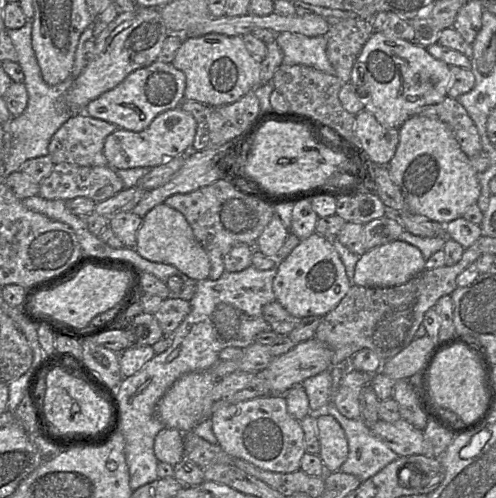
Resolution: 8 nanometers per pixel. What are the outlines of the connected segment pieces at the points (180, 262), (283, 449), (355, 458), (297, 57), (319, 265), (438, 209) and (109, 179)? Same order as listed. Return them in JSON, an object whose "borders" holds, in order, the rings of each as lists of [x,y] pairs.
{"borders":[[[[165,203],[155,206],[142,218],[134,249],[144,259],[174,266],[196,281],[209,276],[210,260],[205,249],[195,238],[184,215]]],[[[265,395],[235,404],[220,405],[210,419],[218,445],[229,455],[266,471],[291,473],[300,470],[301,458],[306,453],[304,432],[300,421],[288,413],[285,395]]],[[[329,403],[323,411],[339,422],[348,440],[349,454],[340,467],[341,472],[352,474],[364,482],[399,457],[371,431],[362,418],[346,418],[333,403]]],[[[281,32],[275,40],[283,52],[283,64],[305,65],[336,76],[326,54],[326,36],[307,37],[300,33]]],[[[317,233],[301,239],[291,253],[278,263],[273,280],[276,300],[291,316],[298,318],[324,317],[339,304],[350,287],[351,282],[332,240]]],[[[418,114],[409,117],[399,128],[399,142],[387,167],[392,181],[403,195],[407,211],[443,225],[463,217],[465,211],[475,204],[480,196],[478,173],[461,150],[449,126],[437,119]]],[[[63,162],[55,164],[51,174],[40,183],[39,195],[64,201],[85,197],[99,203],[123,189],[122,179],[109,166],[85,167]]]]}

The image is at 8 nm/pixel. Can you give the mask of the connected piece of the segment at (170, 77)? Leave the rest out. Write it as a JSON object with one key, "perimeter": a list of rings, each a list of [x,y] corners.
{"perimeter":[[[156,60],[151,65],[131,72],[115,88],[92,100],[83,113],[115,124],[118,128],[141,132],[148,128],[160,113],[179,107],[184,100],[185,74],[170,63]]]}

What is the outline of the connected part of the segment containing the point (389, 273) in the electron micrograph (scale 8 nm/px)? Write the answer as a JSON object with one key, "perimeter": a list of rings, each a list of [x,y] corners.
{"perimeter":[[[397,239],[359,256],[352,284],[378,288],[402,285],[425,270],[425,263],[417,247]]]}

